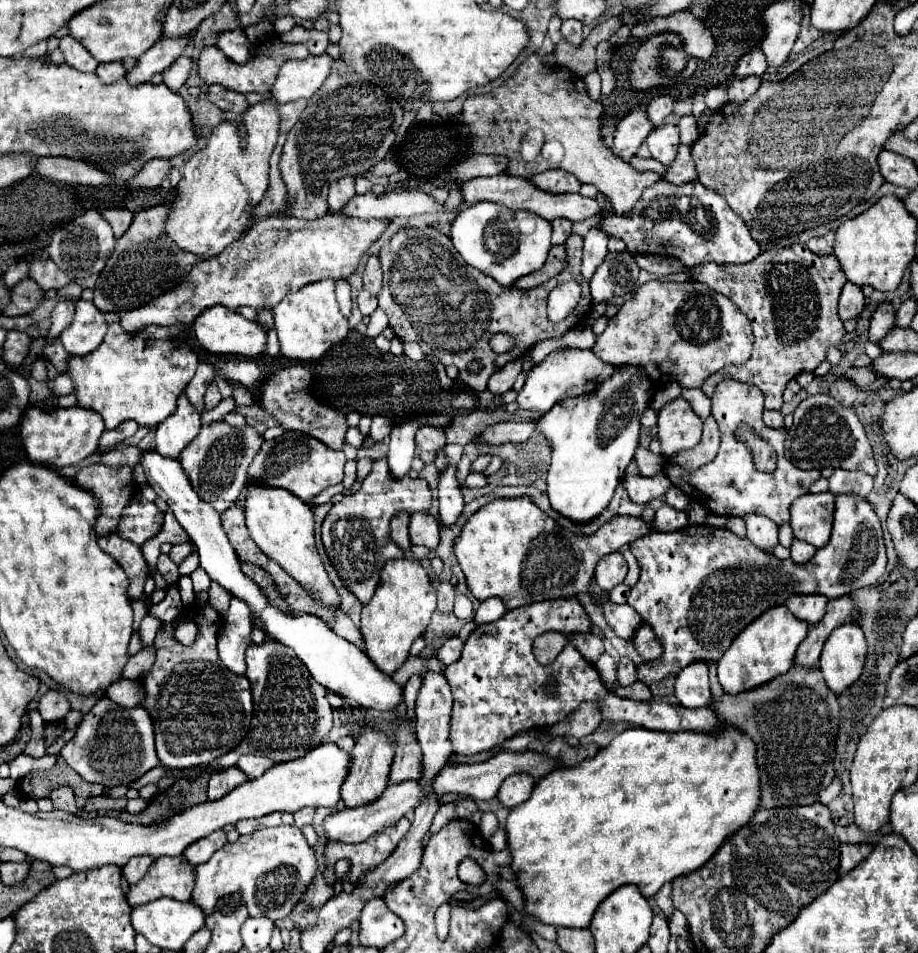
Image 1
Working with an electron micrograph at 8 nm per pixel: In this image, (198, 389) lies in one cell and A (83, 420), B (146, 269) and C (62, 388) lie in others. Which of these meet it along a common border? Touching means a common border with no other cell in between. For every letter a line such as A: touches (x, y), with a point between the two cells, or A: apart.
A: apart
B: apart
C: apart

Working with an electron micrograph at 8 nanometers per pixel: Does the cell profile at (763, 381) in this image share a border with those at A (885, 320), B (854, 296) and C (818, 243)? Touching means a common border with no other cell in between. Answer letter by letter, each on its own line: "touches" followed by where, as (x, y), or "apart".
A: apart
B: touches (837, 304)
C: touches (817, 254)

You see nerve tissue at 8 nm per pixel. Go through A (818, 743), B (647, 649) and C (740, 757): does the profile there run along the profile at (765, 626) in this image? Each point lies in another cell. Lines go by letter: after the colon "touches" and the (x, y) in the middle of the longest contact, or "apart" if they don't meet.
A: touches (759, 684)
B: apart
C: apart

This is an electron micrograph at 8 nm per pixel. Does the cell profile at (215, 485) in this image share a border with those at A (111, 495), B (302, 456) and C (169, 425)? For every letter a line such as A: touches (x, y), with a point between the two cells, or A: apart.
A: apart
B: touches (252, 461)
C: touches (189, 442)

